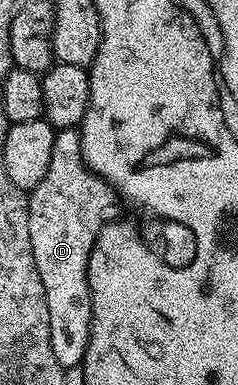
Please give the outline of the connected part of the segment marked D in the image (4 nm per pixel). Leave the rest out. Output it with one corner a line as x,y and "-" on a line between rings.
79,129
57,130
54,140
54,152
50,152
50,168
46,168
46,176
38,180
38,184
28,194
28,223
30,224
30,244
34,252
34,264
38,268
38,276
42,276
42,288
46,292
46,308
50,312
50,344
54,347
54,357
58,364
65,368
69,366
80,366
86,356
86,344
90,340
90,324
92,323
92,297
90,296
90,284
88,283
88,261
90,252
102,232
102,228
107,226
110,221
108,213
112,210
112,205
118,202
118,195
109,186
106,180
102,180
84,162
82,156
82,144
80,143

